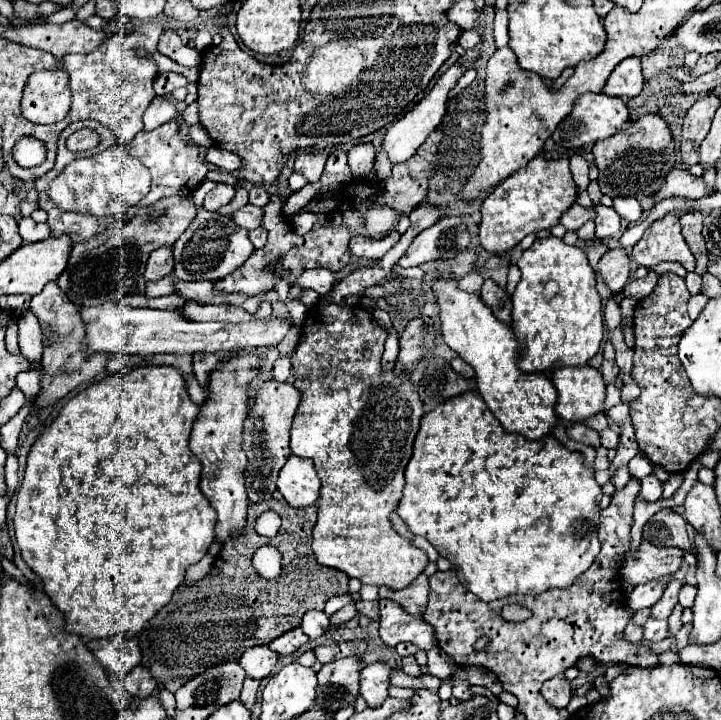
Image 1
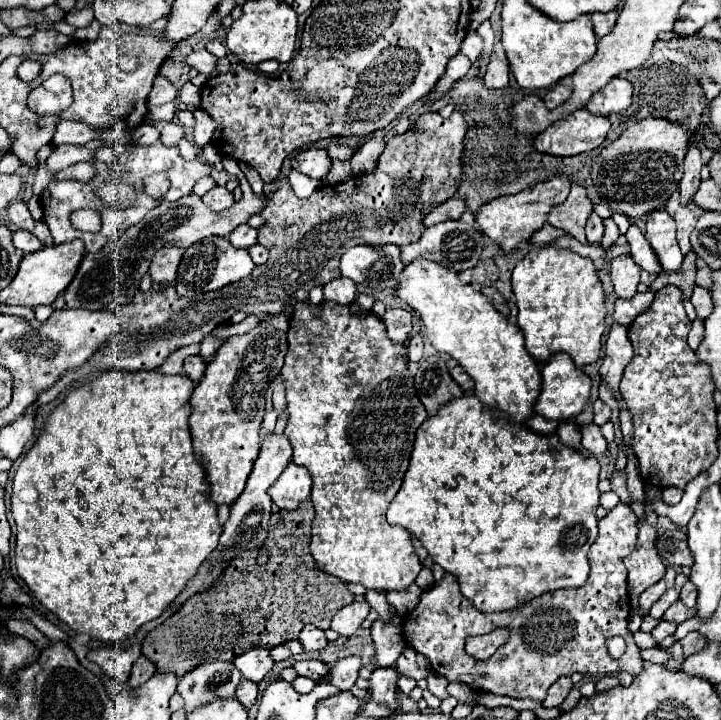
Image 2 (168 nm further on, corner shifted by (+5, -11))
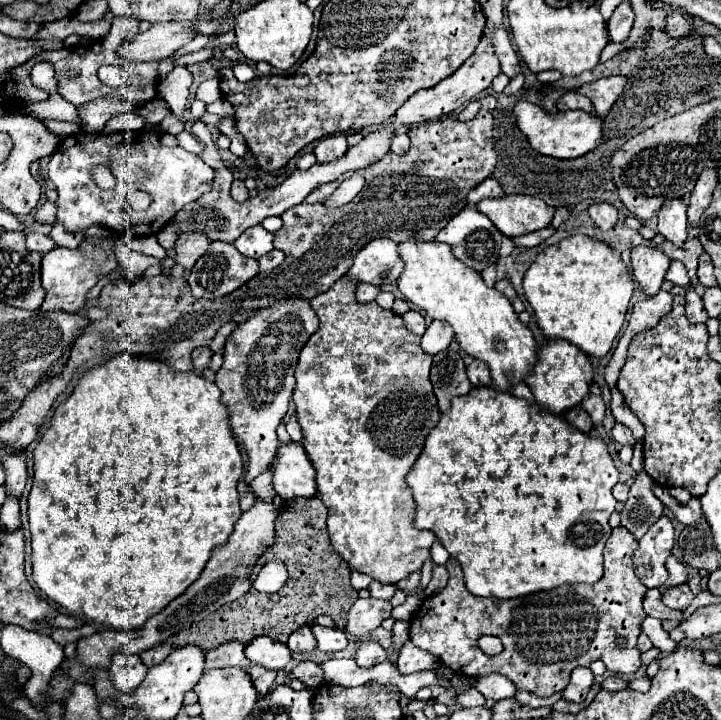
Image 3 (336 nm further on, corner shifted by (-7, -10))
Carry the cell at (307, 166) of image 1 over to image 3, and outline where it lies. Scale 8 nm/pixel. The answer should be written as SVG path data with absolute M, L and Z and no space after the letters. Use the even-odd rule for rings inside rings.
M332 134L332 136L322 138L322 140L316 144L314 154L316 154L318 162L324 164L324 162L332 162L332 160L340 158L346 150L348 150L346 136L344 136L344 134Z

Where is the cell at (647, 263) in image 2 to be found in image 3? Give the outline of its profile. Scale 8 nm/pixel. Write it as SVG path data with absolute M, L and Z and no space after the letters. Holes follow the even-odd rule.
M672 260L672 266L670 266L668 274L666 274L666 280L674 282L674 284L678 284L678 286L686 288L686 290L688 290L688 286L690 286L690 278L688 278L688 274L686 274L686 268L684 268L684 264L680 264L680 262L674 262L674 260Z

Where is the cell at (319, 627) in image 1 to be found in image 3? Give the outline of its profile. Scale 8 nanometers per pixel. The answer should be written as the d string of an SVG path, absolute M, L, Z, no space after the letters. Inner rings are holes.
M312 626L312 634L318 640L318 648L322 652L336 652L344 650L348 644L348 638L344 630L340 628L326 628L326 626Z

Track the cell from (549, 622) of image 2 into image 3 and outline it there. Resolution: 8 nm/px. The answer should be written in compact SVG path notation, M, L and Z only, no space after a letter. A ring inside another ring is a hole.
M618 526L612 530L606 548L606 570L604 576L594 584L566 584L552 588L548 592L534 592L530 596L522 598L510 598L510 600L496 600L496 598L480 598L468 592L464 586L462 570L456 558L450 558L446 562L446 570L450 574L448 584L444 590L440 590L434 596L428 596L420 610L414 614L410 622L410 640L418 646L434 654L444 666L452 668L456 674L480 678L488 674L504 674L508 676L516 688L534 692L536 696L552 696L554 692L562 692L568 686L570 674L576 666L590 666L594 660L602 660L606 668L614 674L634 674L640 666L640 652L636 648L636 640L642 632L642 622L648 616L642 608L642 600L648 588L642 586L642 582L636 578L632 570L632 552L638 546L638 542L628 536L628 532ZM480 636L496 636L500 638L504 650L496 656L486 656L478 648ZM624 638L624 646L616 646L616 640Z

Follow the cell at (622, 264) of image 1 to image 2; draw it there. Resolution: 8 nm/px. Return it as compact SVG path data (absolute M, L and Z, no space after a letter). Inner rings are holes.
M620 255L610 265L610 279L618 297L632 297L640 281L640 265L636 265L630 255Z

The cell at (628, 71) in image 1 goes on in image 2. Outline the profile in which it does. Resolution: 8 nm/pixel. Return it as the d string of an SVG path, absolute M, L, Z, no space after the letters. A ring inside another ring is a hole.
M614 77L602 91L590 97L586 109L596 115L610 115L624 111L632 105L632 83L624 77Z

